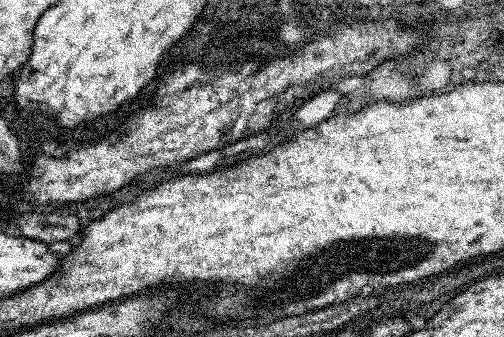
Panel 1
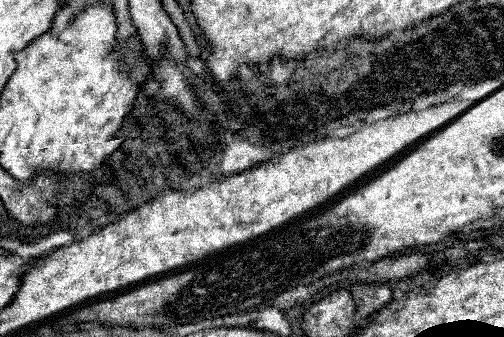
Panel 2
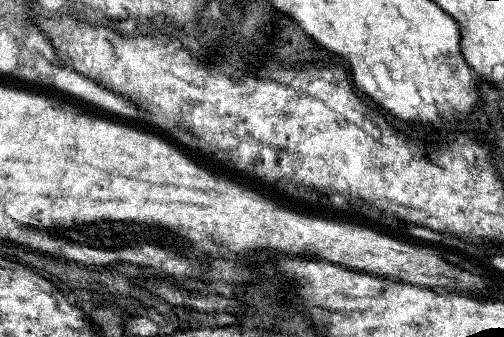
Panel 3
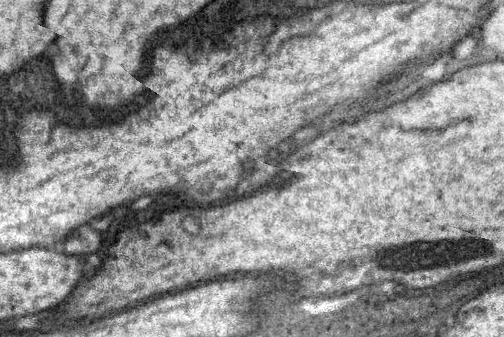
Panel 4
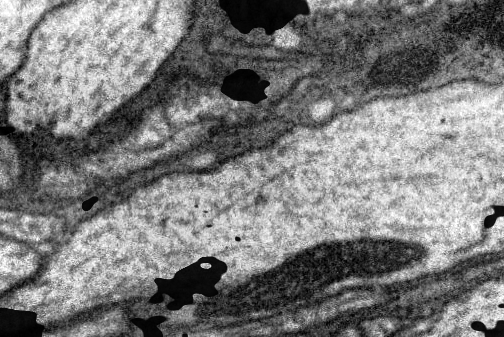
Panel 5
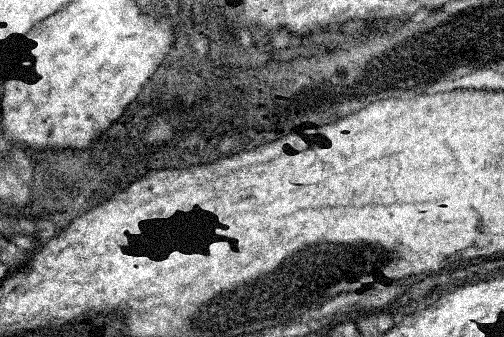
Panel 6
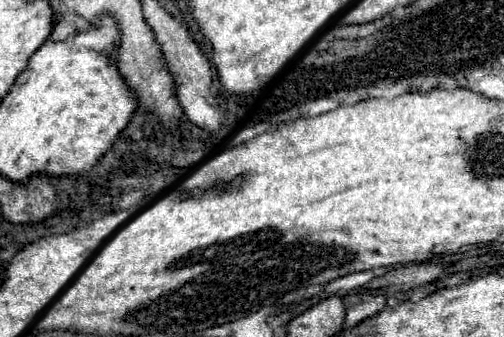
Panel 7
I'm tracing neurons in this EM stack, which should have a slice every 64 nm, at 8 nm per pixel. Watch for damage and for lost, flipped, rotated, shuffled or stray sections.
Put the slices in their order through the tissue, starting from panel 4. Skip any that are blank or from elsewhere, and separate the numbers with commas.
4, 3, 1, 5, 6, 2, 7

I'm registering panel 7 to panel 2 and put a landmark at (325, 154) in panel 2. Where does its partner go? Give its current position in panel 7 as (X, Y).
(299, 131)

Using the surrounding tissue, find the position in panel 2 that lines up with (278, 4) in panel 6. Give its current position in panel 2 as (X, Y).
(279, 16)

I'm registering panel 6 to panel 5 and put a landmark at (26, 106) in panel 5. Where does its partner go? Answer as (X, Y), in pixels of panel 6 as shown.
(27, 104)

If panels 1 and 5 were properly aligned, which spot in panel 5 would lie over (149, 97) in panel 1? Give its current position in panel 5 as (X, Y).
(150, 94)

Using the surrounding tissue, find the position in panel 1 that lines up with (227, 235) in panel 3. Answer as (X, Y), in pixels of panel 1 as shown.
(278, 258)

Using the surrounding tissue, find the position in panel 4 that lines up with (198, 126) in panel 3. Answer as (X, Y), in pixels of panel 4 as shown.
(291, 104)

